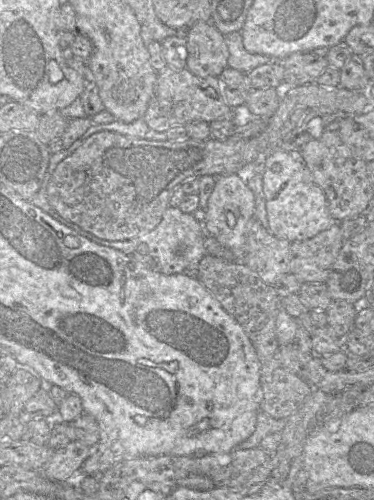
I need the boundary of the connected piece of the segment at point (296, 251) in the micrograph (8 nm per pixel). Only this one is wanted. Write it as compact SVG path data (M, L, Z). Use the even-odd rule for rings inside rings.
M339 223L312 238L290 243L290 273L303 283L325 283L343 244Z

